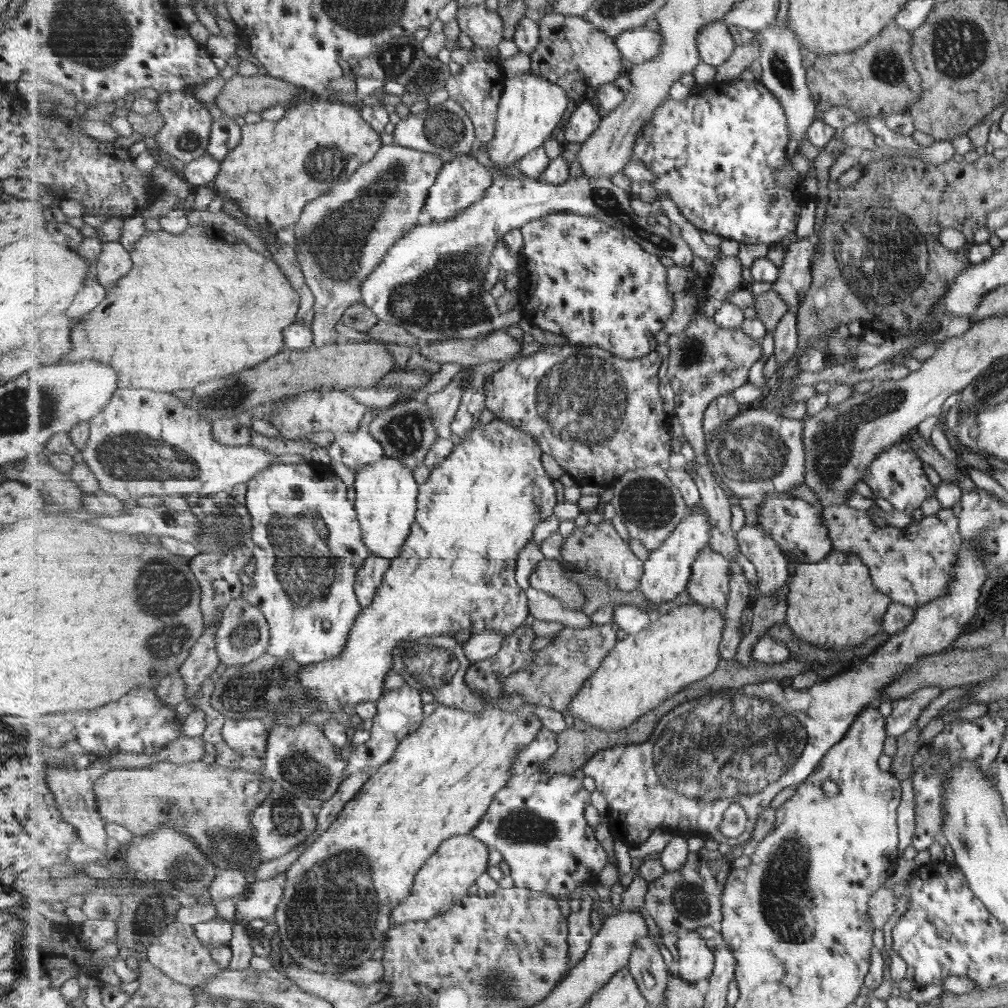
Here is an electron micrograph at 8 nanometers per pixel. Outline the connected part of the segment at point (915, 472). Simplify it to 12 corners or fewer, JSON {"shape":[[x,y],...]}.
{"shape":[[901,441],[875,456],[873,496],[910,515],[934,494],[921,461]]}

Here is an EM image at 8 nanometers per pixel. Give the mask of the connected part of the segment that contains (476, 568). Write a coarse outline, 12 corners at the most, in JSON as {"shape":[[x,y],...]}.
{"shape":[[495,415],[420,485],[344,652],[299,683],[377,703],[426,637],[513,635],[517,558],[555,514],[539,442]]}

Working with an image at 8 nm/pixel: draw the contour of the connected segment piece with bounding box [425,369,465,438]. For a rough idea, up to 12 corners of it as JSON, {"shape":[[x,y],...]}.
{"shape":[[465,371],[445,388],[425,397],[440,438],[453,434],[452,423],[463,398]]}

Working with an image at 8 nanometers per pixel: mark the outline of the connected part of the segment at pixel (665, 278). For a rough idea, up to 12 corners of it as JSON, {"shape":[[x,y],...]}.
{"shape":[[593,216],[522,229],[525,317],[625,360],[675,312],[660,256]]}

